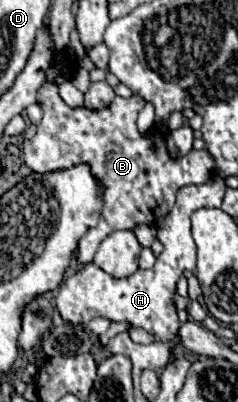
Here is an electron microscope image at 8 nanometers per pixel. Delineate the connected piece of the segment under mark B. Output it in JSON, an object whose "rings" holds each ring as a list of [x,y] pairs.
{"rings":[[[44,84],[38,90],[44,118],[34,138],[24,140],[24,162],[38,174],[66,170],[76,164],[88,164],[92,176],[102,188],[100,222],[90,228],[76,246],[76,260],[86,266],[94,260],[100,242],[118,230],[134,230],[138,224],[158,224],[174,204],[176,190],[186,184],[206,184],[214,174],[214,158],[204,150],[192,150],[188,156],[172,158],[166,148],[168,124],[156,124],[152,134],[142,134],[136,126],[138,112],[146,100],[142,96],[116,96],[104,110],[70,108],[58,96],[56,84]]]}

